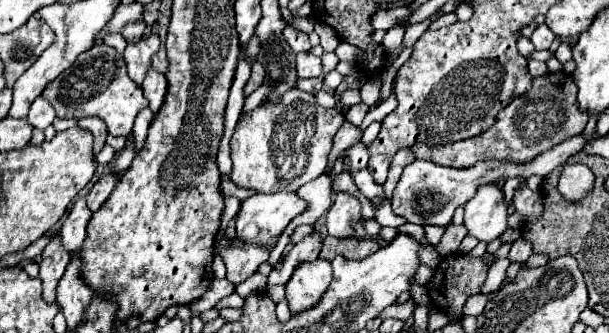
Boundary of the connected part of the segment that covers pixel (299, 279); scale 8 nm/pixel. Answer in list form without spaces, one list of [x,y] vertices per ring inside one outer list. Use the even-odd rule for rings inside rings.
[[[318,258],[314,262],[302,262],[286,284],[286,300],[290,302],[290,310],[300,312],[314,306],[330,282],[332,266],[328,260]]]

